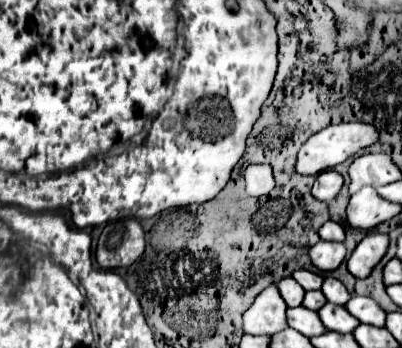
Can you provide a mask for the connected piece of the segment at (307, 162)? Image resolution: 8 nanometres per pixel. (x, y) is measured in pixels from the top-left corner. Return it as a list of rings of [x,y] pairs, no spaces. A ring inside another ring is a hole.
[[[340,123],[340,125],[330,125],[324,131],[312,135],[298,151],[298,161],[296,161],[296,171],[300,175],[318,175],[326,169],[336,167],[338,163],[344,163],[352,155],[356,155],[360,149],[370,147],[376,143],[376,127],[370,123]]]

